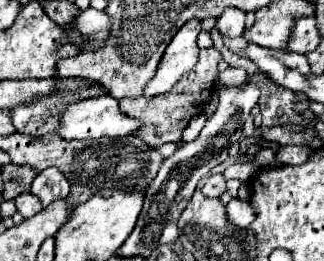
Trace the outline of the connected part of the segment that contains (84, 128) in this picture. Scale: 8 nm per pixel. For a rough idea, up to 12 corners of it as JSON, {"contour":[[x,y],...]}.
{"contour":[[105,94],[65,108],[63,140],[129,136],[137,120],[121,116]]}

